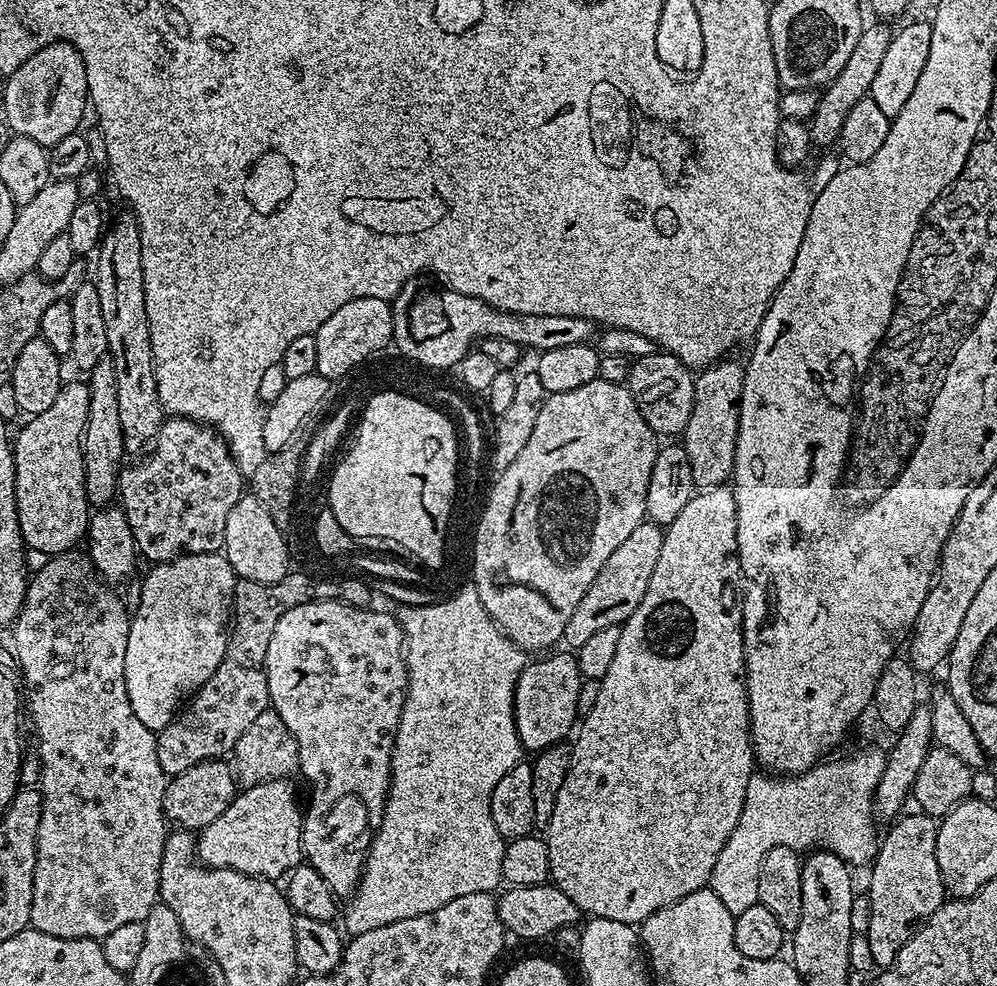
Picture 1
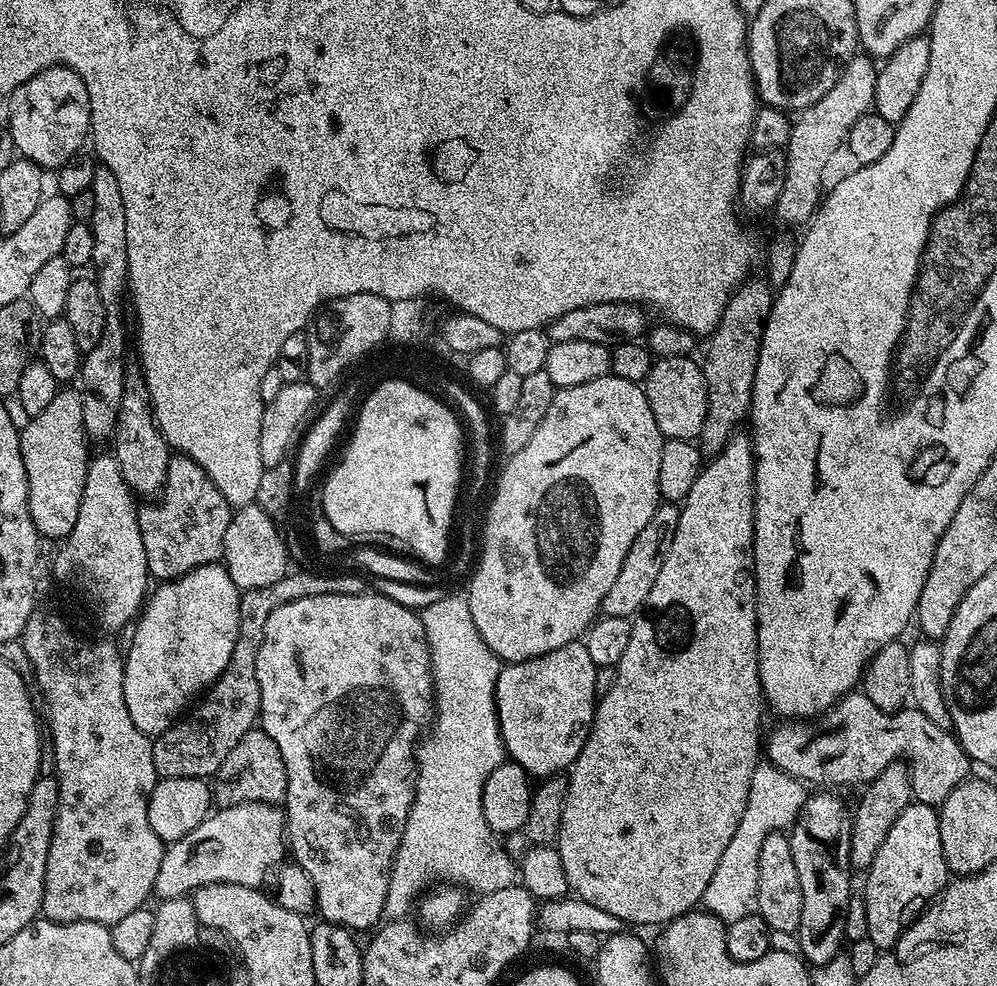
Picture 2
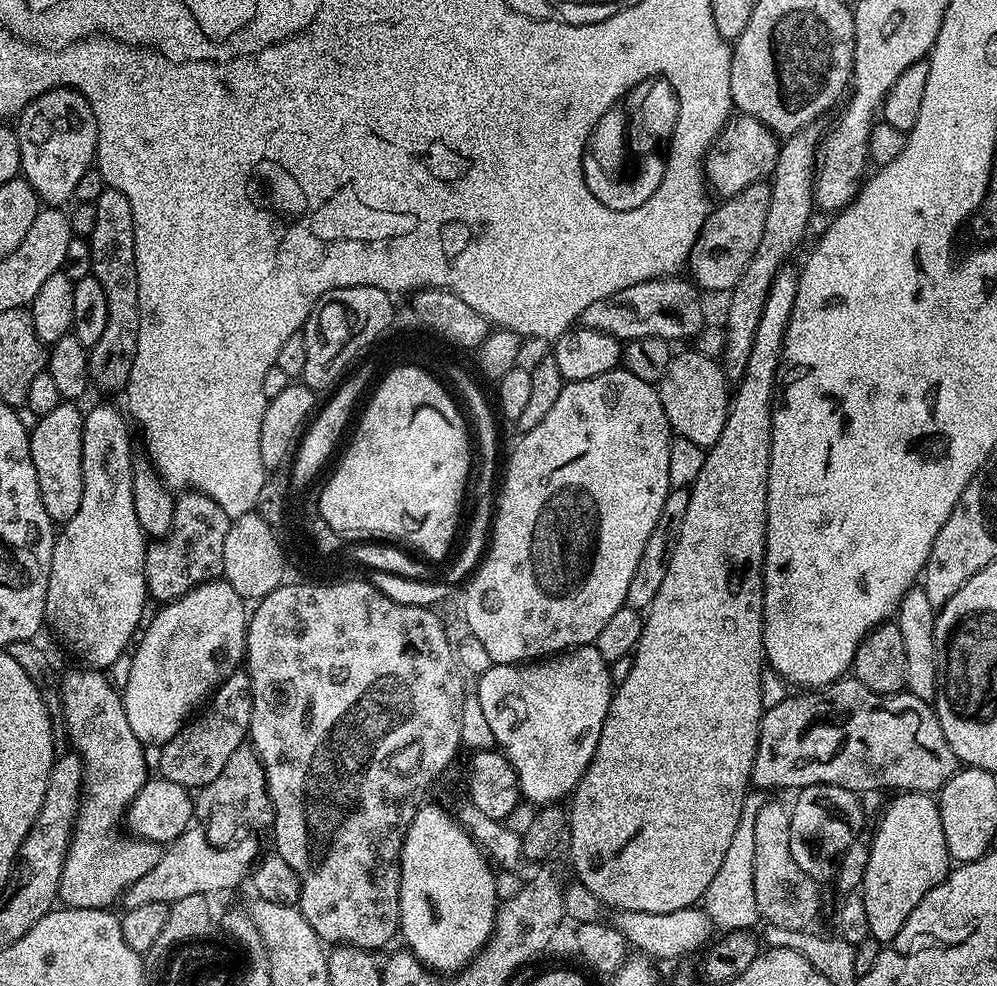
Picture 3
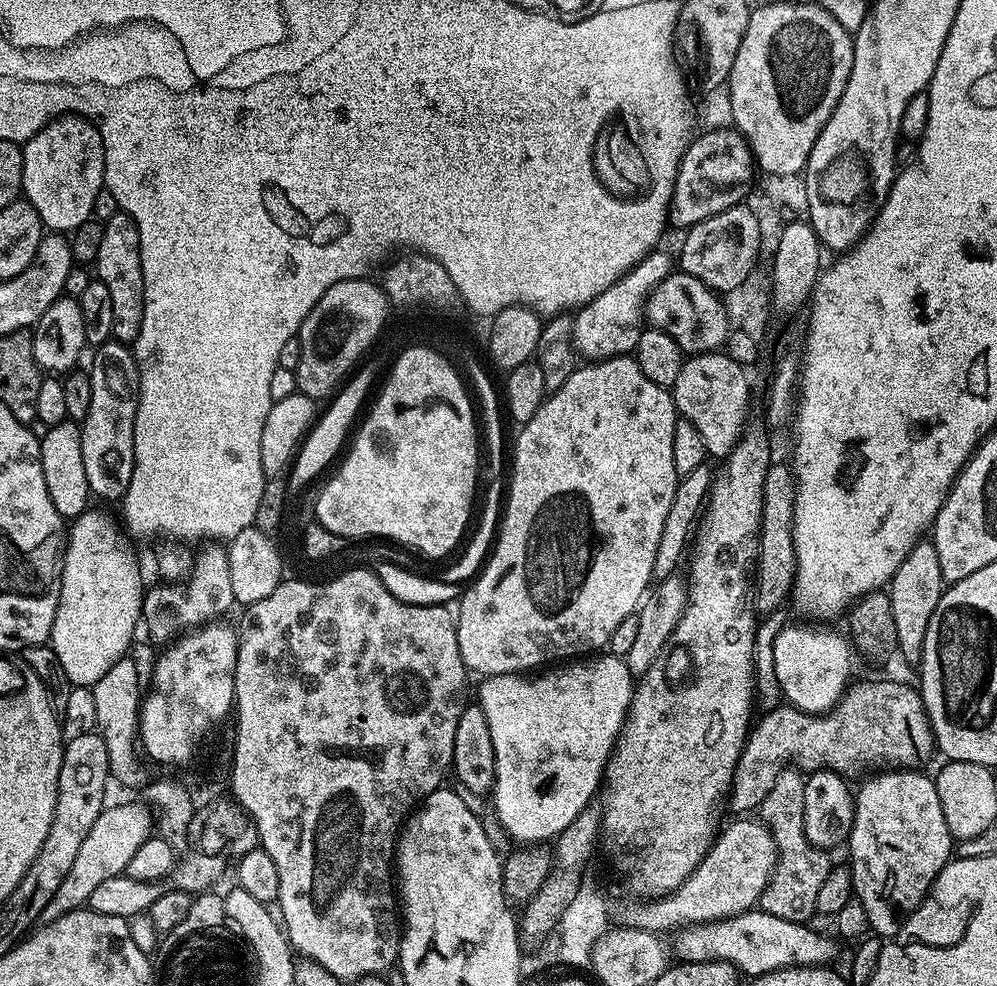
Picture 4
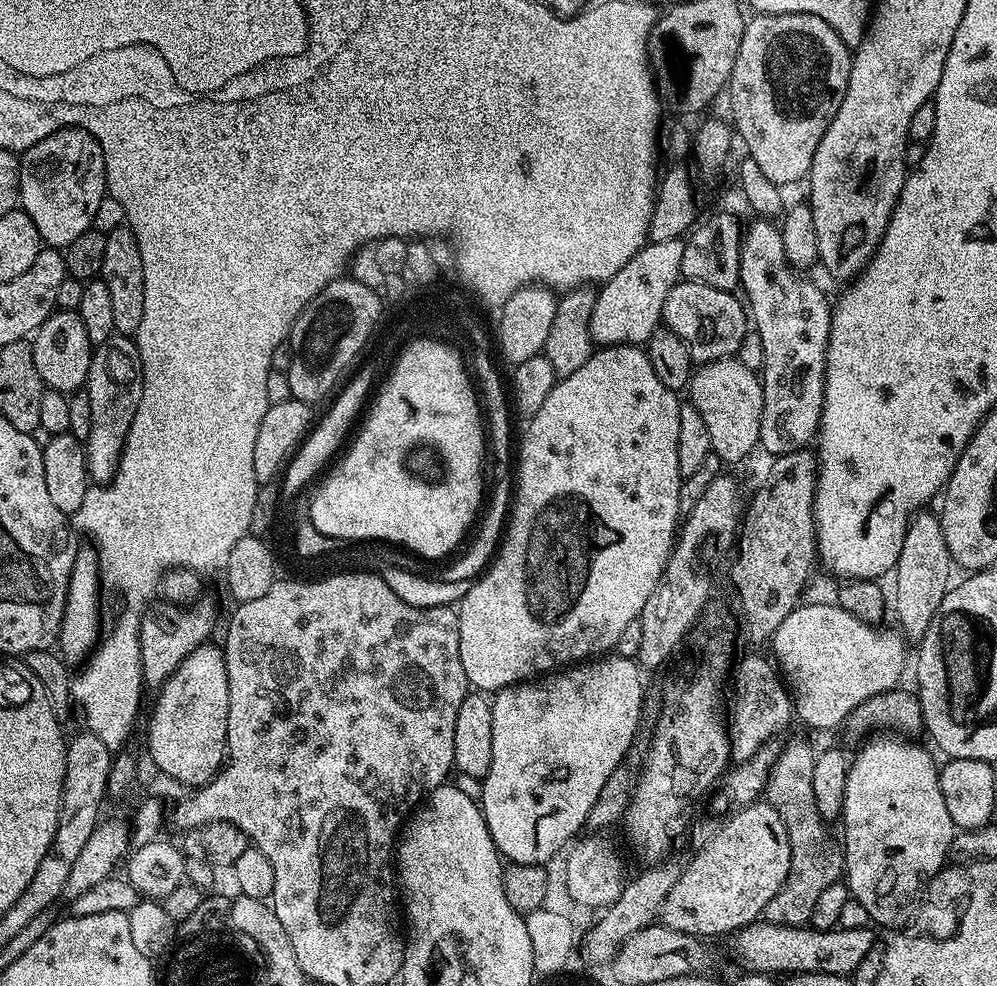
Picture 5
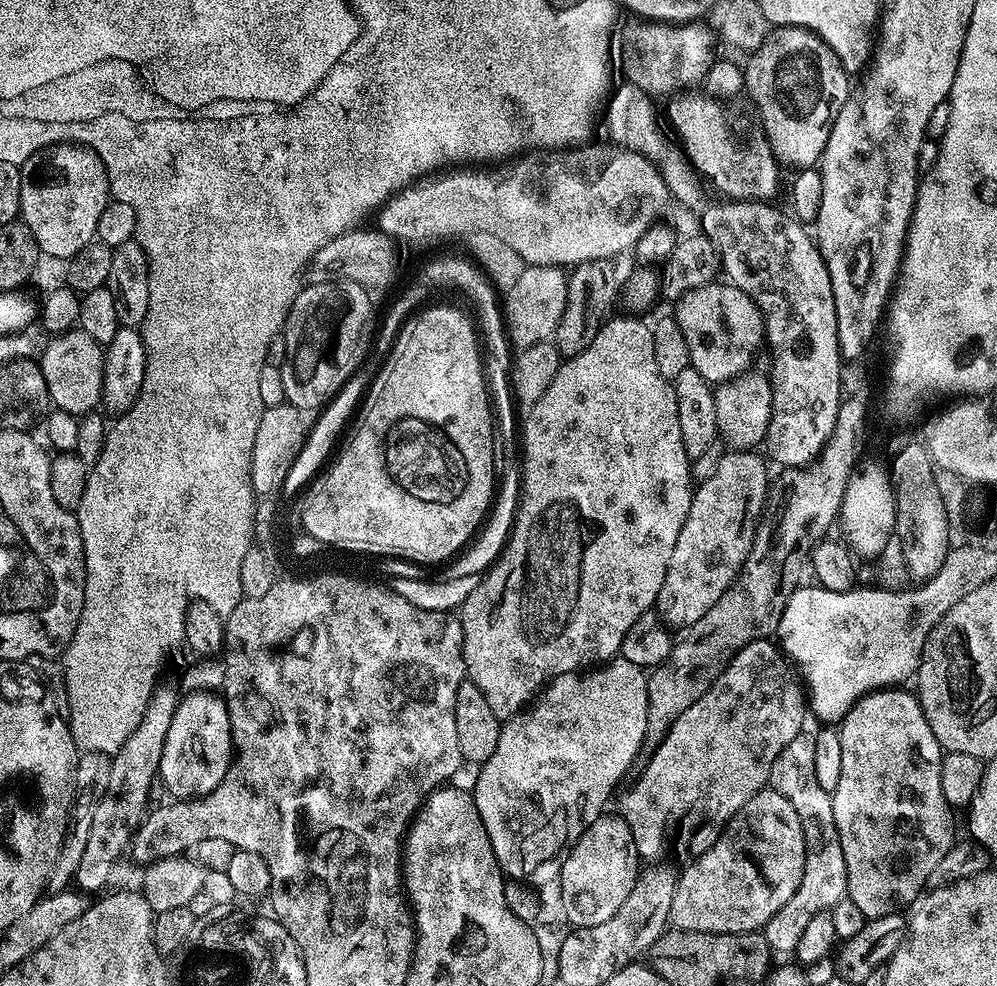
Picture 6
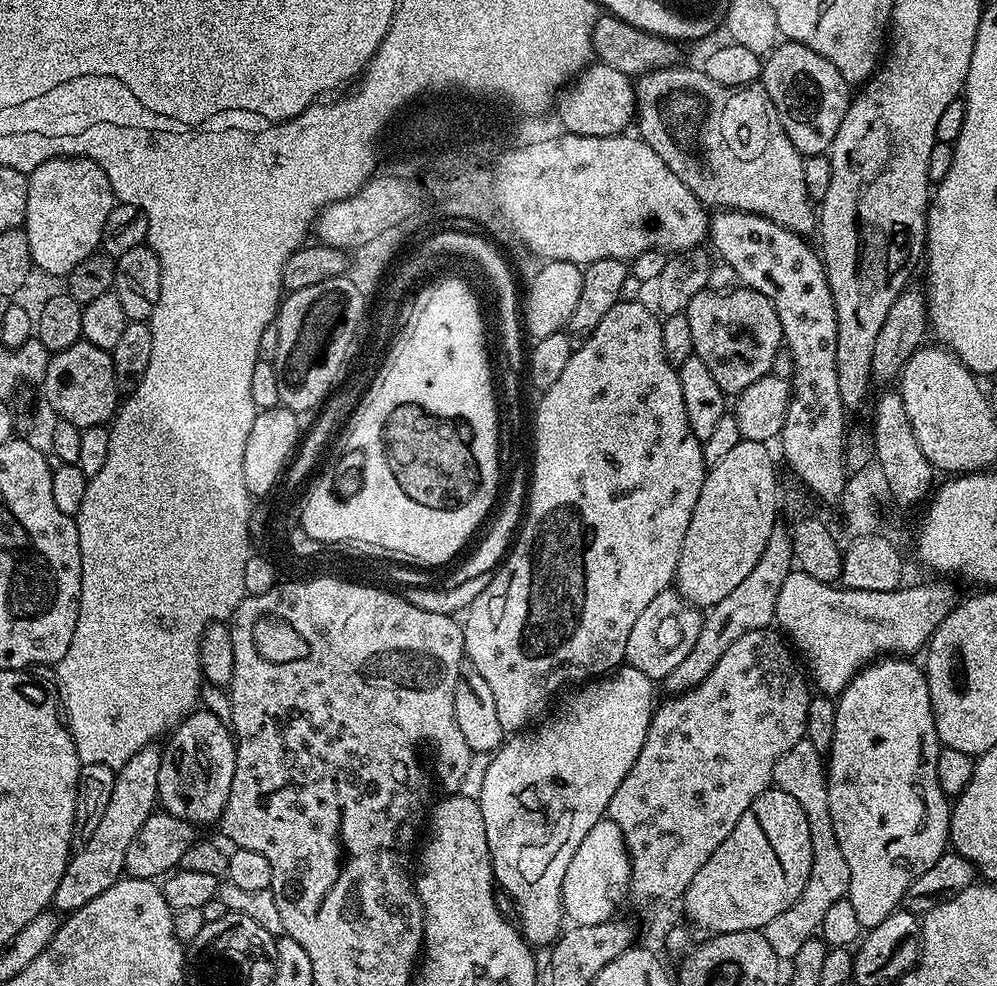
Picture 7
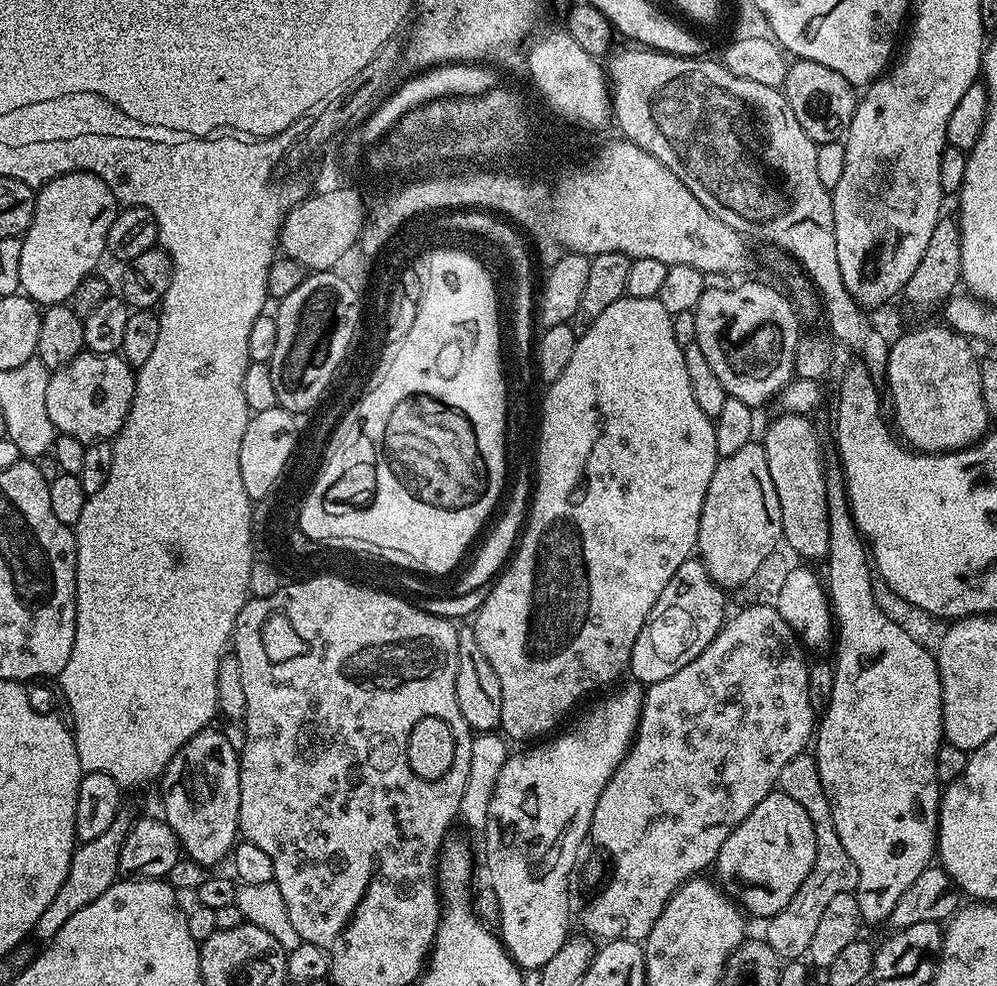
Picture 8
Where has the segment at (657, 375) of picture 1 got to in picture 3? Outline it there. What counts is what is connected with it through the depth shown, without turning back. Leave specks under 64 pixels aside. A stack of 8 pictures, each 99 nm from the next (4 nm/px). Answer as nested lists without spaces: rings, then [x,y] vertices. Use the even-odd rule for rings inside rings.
[[[688,350],[681,354],[673,355],[666,374],[658,385],[662,410],[666,410],[668,425],[671,426],[676,436],[685,436],[699,448],[710,449],[714,442],[718,442],[718,434],[722,434],[722,426],[726,426],[728,406],[730,403],[730,381],[724,374],[724,369],[715,359],[703,356],[695,350]]]

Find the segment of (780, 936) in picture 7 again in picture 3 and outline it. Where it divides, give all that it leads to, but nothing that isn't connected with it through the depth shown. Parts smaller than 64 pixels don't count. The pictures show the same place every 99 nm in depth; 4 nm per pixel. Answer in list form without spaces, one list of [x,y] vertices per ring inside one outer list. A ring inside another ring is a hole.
[[[766,802],[758,810],[758,818],[754,818],[754,898],[758,902],[761,921],[773,924],[778,927],[785,927],[788,930],[802,931],[811,929],[812,923],[816,920],[816,915],[820,912],[820,890],[821,885],[816,882],[810,874],[794,862],[794,857],[790,854],[790,826],[791,814],[787,807],[780,804]]]

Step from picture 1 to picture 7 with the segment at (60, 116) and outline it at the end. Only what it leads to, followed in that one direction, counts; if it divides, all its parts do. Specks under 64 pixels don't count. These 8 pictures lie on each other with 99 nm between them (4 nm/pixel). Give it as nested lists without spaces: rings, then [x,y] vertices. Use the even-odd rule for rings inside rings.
[[[56,156],[39,164],[33,172],[27,173],[27,178],[26,218],[22,227],[30,242],[32,263],[48,276],[64,278],[74,266],[100,248],[102,226],[110,210],[118,203],[116,195],[112,193],[110,178],[106,178],[98,162],[88,160],[85,156]]]

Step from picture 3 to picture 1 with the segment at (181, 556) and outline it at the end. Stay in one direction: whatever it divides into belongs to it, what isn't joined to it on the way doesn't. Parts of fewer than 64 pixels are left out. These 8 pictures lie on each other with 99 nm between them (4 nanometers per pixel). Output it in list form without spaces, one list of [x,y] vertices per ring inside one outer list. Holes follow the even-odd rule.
[[[173,416],[160,425],[156,439],[137,460],[140,460],[137,464],[129,463],[121,471],[118,485],[118,504],[130,522],[137,553],[148,562],[163,562],[189,552],[221,551],[226,538],[226,518],[246,488],[245,473],[232,456],[227,440],[209,424]]]

